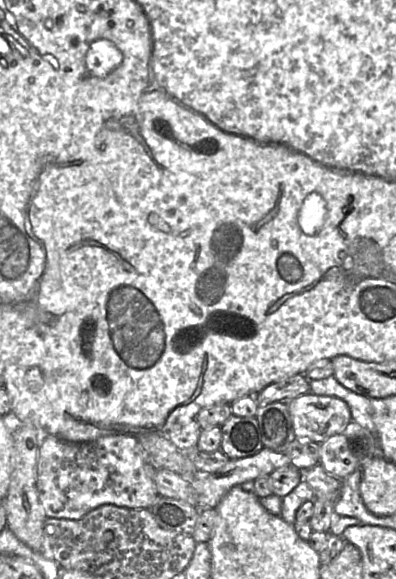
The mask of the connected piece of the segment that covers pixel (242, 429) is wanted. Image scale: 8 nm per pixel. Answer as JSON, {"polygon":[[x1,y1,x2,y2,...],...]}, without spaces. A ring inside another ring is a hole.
{"polygon":[[231,415,221,426,221,433,220,450,229,459,250,457,263,448,260,428,255,416]]}

